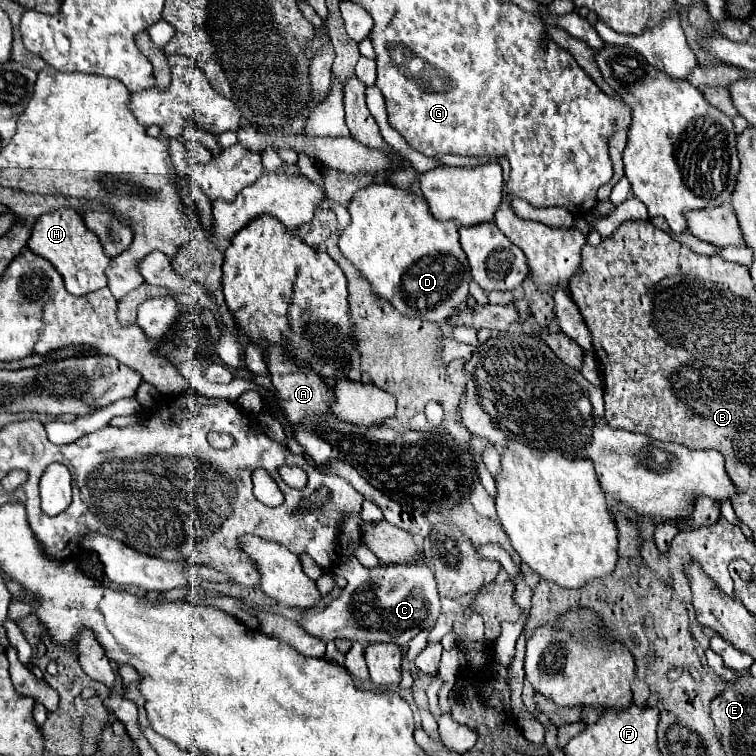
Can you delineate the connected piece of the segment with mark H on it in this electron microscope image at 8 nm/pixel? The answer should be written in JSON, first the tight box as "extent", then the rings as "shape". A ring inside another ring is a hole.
{"extent":[28,207,110,295],"shape":[[[62,207],[38,217],[32,229],[32,237],[28,239],[28,249],[48,259],[58,269],[58,273],[64,277],[68,293],[72,295],[86,295],[106,287],[106,267],[110,259],[104,255],[98,237],[86,229],[82,215],[74,209]]]}

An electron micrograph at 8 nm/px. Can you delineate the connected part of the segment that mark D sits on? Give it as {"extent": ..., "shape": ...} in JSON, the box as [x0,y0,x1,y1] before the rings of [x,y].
{"extent":[338,183,470,323],"shape":[[[372,183],[360,189],[348,205],[352,223],[342,231],[338,247],[358,271],[370,281],[376,295],[388,299],[402,315],[432,323],[446,321],[454,311],[466,307],[470,271],[466,255],[458,241],[458,225],[454,221],[438,221],[430,213],[424,195],[398,189],[390,183]]]}

